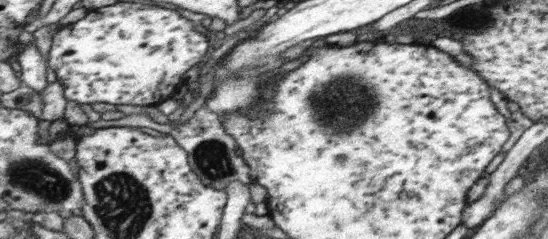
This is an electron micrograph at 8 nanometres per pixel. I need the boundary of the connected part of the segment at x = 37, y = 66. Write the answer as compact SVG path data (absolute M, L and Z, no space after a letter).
M34 42L24 45L18 55L17 61L20 64L22 84L33 88L41 95L49 84L46 81L46 58L38 53Z

